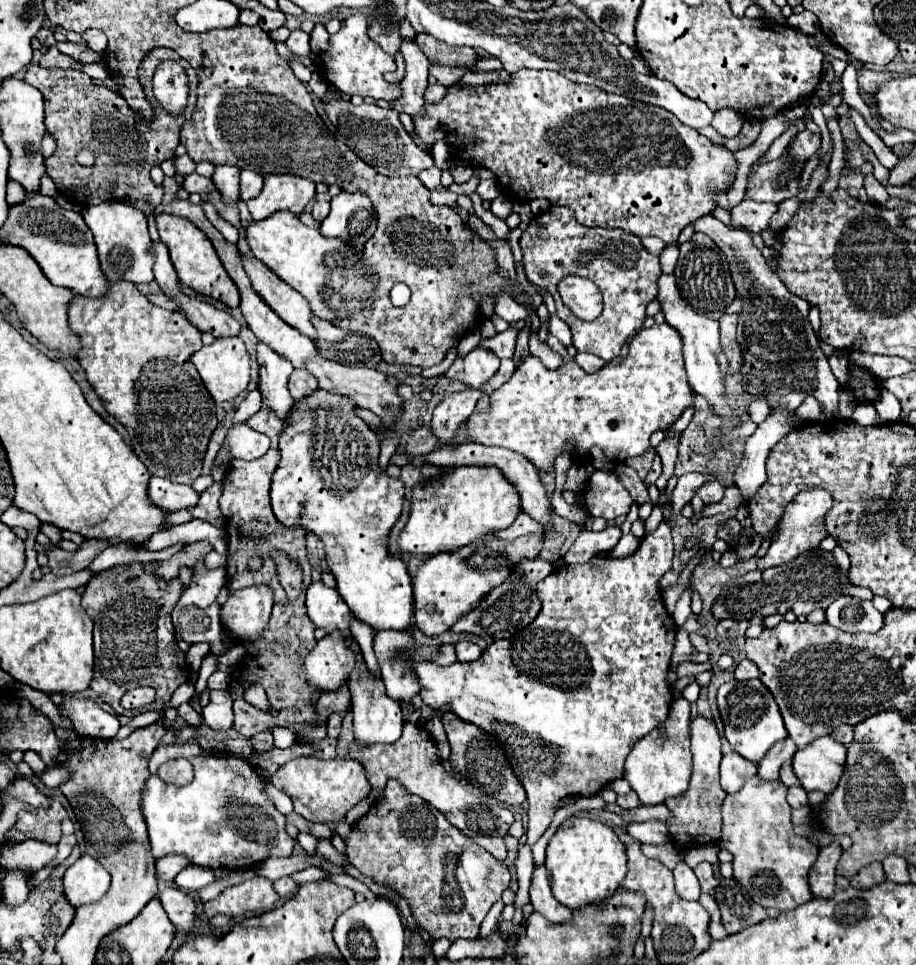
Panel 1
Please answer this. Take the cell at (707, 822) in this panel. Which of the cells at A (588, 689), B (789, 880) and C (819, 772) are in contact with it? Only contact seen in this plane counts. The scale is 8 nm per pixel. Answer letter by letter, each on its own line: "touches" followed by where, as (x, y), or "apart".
A: apart
B: touches (721, 818)
C: apart

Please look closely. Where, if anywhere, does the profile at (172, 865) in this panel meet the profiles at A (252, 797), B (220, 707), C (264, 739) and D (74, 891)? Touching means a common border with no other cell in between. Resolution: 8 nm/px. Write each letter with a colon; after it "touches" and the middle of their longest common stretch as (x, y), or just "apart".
A: touches (175, 854)
B: apart
C: apart
D: apart

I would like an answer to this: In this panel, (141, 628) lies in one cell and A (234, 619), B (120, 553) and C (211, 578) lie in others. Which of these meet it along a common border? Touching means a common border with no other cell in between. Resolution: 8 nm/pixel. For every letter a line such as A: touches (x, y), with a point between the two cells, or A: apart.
A: apart
B: touches (124, 566)
C: touches (172, 612)

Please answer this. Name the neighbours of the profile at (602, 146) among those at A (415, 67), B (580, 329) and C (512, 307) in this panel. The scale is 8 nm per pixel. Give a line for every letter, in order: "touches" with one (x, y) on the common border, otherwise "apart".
A: touches (420, 112)
B: touches (598, 226)
C: apart

